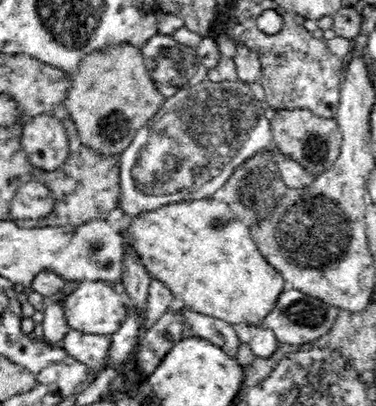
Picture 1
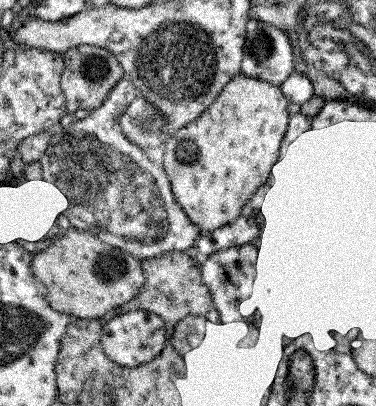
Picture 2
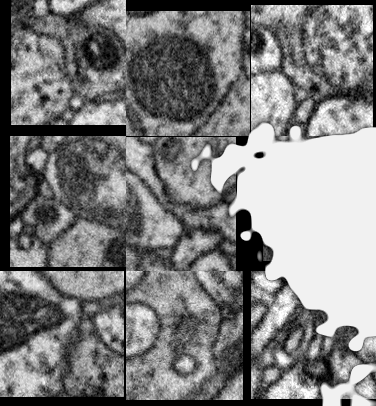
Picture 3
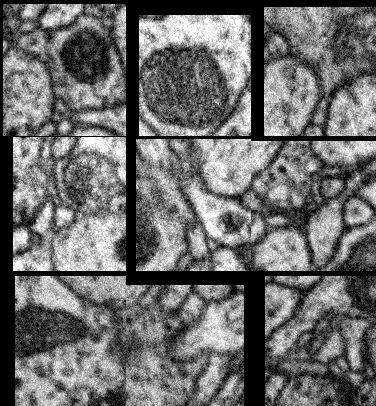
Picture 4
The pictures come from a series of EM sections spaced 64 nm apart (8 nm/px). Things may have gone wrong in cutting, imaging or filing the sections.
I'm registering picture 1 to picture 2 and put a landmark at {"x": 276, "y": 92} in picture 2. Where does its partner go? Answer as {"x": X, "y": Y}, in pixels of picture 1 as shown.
{"x": 263, "y": 321}

